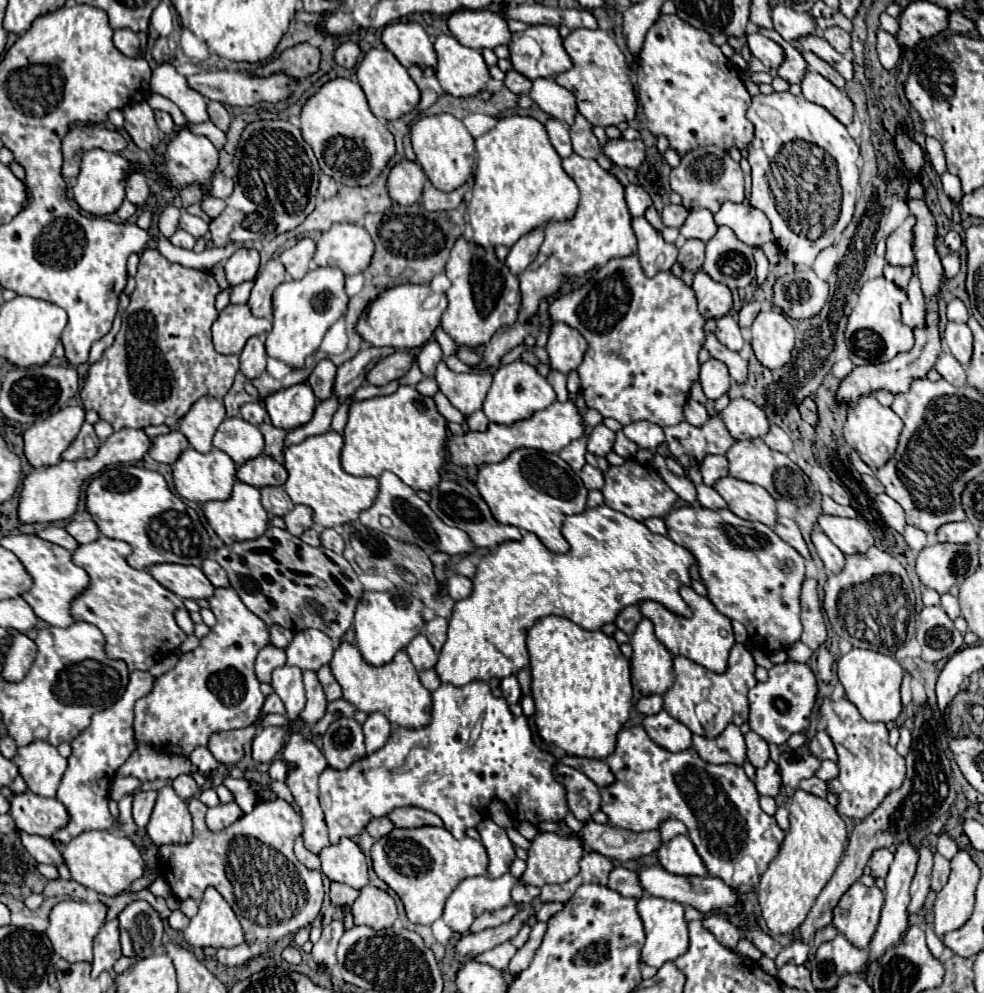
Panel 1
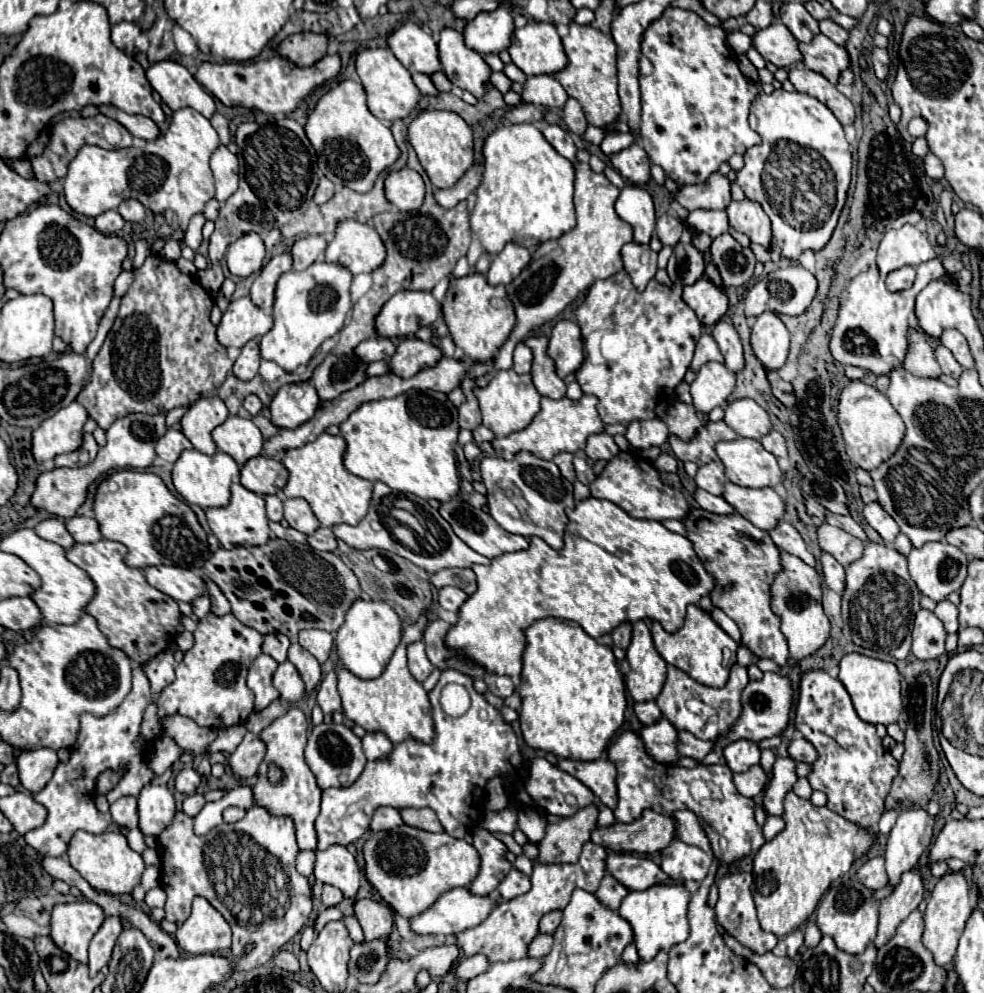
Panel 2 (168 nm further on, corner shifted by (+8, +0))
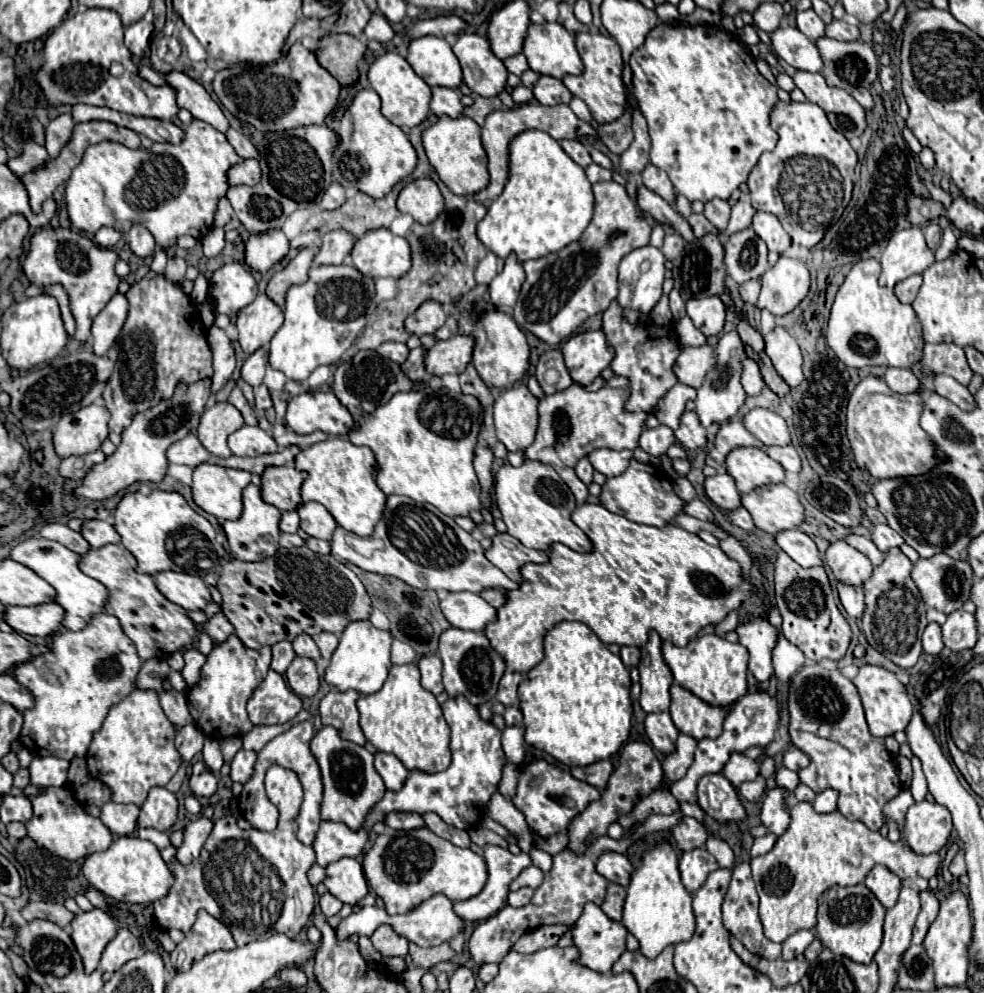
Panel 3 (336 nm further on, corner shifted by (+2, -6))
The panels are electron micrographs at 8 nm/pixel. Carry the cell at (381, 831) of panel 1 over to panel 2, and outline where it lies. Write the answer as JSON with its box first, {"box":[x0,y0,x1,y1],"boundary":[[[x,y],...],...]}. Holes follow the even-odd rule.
{"box":[370,807,402,833],"boundary":[[[380,807],[376,809],[372,821],[370,821],[370,831],[372,833],[378,833],[378,831],[384,831],[384,829],[394,829],[398,825],[402,825],[402,817],[398,813],[398,809],[392,809],[392,807]]]}

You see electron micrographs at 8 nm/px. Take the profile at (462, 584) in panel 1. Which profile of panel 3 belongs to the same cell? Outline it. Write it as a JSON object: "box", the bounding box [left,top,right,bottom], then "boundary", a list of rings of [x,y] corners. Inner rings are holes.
{"box":[440,593,496,631],"boundary":[[[448,593],[440,601],[440,609],[452,627],[464,631],[482,631],[492,619],[496,619],[496,609],[486,603],[476,593]]]}

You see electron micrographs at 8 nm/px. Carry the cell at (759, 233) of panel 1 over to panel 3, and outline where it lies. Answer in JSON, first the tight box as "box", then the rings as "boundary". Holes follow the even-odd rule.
{"box":[752,211,790,253],"boundary":[[[758,211],[758,213],[754,215],[752,229],[756,231],[758,237],[762,237],[762,239],[766,241],[768,251],[784,253],[784,251],[790,247],[790,235],[784,231],[784,227],[780,225],[780,221],[778,221],[776,215],[772,215],[772,213]]]}

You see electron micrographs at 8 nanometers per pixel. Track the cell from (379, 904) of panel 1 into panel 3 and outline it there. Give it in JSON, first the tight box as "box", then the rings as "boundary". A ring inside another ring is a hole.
{"box":[370,925,408,957],"boundary":[[[390,925],[378,927],[374,935],[370,937],[370,941],[382,957],[406,957],[408,955],[408,939],[404,939],[402,935],[396,935],[396,931],[392,931]]]}

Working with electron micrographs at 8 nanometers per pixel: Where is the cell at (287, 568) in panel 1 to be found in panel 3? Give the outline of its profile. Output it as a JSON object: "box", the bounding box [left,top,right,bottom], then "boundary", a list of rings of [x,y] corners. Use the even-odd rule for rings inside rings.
{"box":[218,547,372,649],"boundary":[[[308,547],[292,551],[280,549],[274,557],[260,563],[232,559],[220,571],[218,589],[222,593],[222,613],[234,625],[236,637],[250,649],[260,649],[264,645],[274,645],[278,641],[294,641],[294,637],[300,633],[308,633],[314,637],[322,631],[330,631],[340,637],[348,623],[368,619],[372,613],[370,597],[362,581],[354,575],[354,571],[340,559],[332,555],[312,553]]]}

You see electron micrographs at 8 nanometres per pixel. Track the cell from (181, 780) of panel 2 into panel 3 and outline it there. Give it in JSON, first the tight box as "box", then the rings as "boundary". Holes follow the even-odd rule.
{"box":[190,769,218,797],"boundary":[[[206,769],[200,775],[192,775],[190,777],[190,789],[192,789],[192,793],[196,797],[210,797],[210,795],[214,795],[216,787],[218,787],[218,779],[214,777],[214,773],[210,769]]]}

